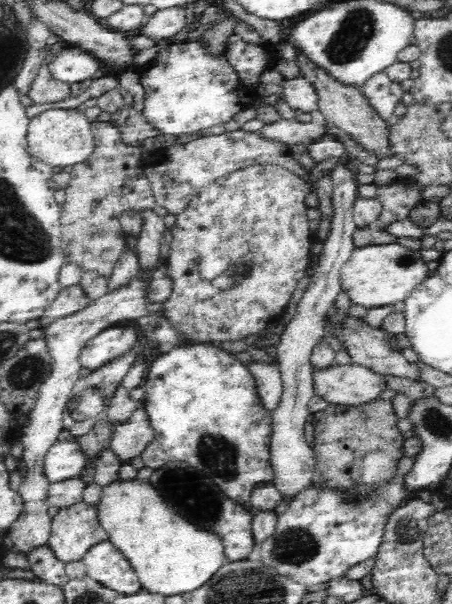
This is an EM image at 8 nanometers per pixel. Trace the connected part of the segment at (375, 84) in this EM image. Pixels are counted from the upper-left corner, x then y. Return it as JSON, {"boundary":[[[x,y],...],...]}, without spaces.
{"boundary":[[[384,70],[369,77],[361,88],[377,113],[389,123],[394,117],[395,107],[400,103],[404,93],[399,82],[389,79],[387,71]]]}

